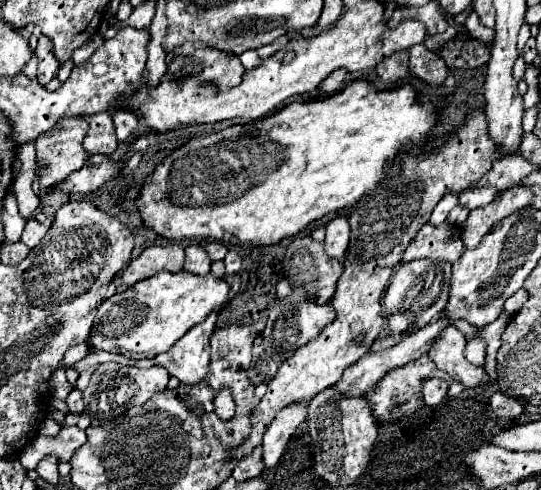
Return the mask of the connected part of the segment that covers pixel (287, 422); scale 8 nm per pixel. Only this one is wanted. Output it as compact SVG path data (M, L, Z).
M301 401L277 413L275 421L271 423L263 437L263 461L267 469L277 465L277 461L283 457L289 439L295 435L297 427L307 419L307 407L309 401Z

